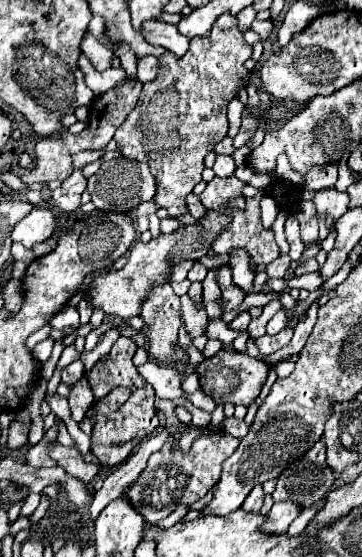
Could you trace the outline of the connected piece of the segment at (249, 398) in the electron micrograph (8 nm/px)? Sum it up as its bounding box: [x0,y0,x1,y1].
[197,350,267,406]

